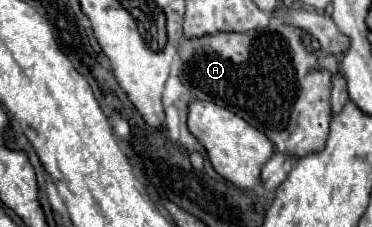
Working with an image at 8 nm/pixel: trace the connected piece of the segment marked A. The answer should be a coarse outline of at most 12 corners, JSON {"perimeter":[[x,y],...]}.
{"perimeter":[[304,28],[182,40],[194,98],[278,152],[324,148],[330,72]]}

